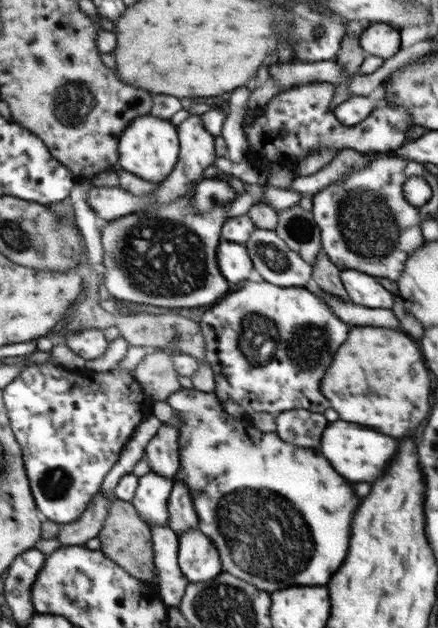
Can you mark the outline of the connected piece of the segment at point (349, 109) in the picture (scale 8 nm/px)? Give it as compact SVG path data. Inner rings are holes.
M382 82L373 93L366 97L352 95L348 100L338 104L333 112L342 125L354 126L362 122L372 112L372 109L382 104L384 96L386 96L386 88L385 82Z

